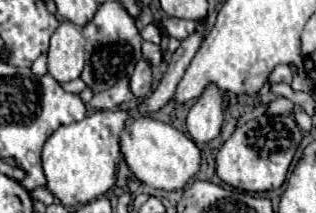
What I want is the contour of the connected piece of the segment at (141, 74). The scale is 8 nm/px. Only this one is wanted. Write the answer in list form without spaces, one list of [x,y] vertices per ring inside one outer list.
[[[146,60],[136,64],[136,70],[130,78],[130,90],[136,98],[146,98],[152,92],[152,66]]]

